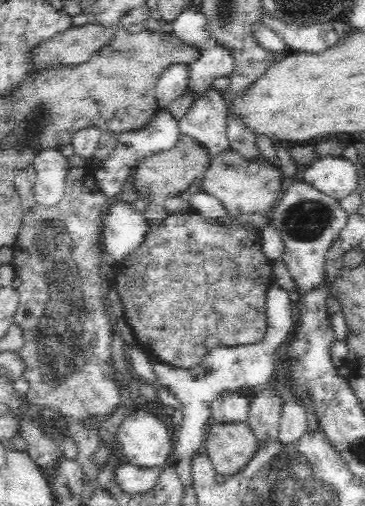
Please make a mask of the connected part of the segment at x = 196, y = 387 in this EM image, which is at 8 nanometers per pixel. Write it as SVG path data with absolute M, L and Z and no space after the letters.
M273 282L270 283L267 288L267 294L265 296L265 313L266 313L266 331L265 336L255 342L255 344L247 344L241 346L229 346L219 347L211 350L210 354L207 354L201 362L201 367L193 368L189 371L183 371L182 368L171 368L166 364L160 362L154 362L153 358L149 358L153 363L153 370L155 375L159 377L159 382L164 387L171 387L173 393L175 393L175 401L178 406L181 407L184 413L184 420L179 429L177 430L177 436L175 436L175 443L172 447L173 460L179 473L180 481L185 488L193 488L195 484L195 473L193 473L193 462L195 462L195 456L197 452L203 449L203 442L205 440L205 426L210 425L211 412L209 411L210 402L213 399L219 398L225 393L238 393L240 394L243 390L254 391L260 387L264 382L271 379L273 372L275 372L275 359L277 351L287 346L287 338L291 336L291 330L293 330L293 303L288 297L288 293L283 289L279 288Z

